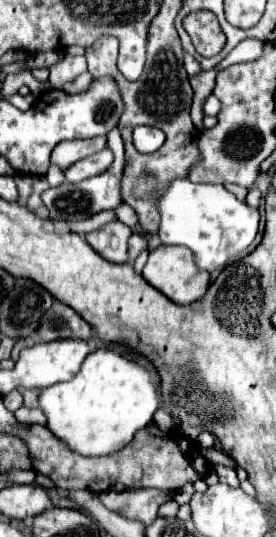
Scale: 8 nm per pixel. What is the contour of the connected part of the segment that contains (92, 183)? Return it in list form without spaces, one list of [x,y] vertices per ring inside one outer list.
[[[115,127],[109,135],[107,135],[107,147],[113,151],[115,161],[113,165],[101,173],[99,177],[91,177],[85,179],[81,183],[69,183],[63,181],[59,187],[47,189],[41,199],[43,205],[49,209],[51,219],[65,219],[65,221],[79,221],[79,219],[87,219],[103,209],[115,209],[121,203],[121,195],[119,195],[119,183],[121,183],[121,173],[123,173],[123,139],[119,135],[119,129]]]

